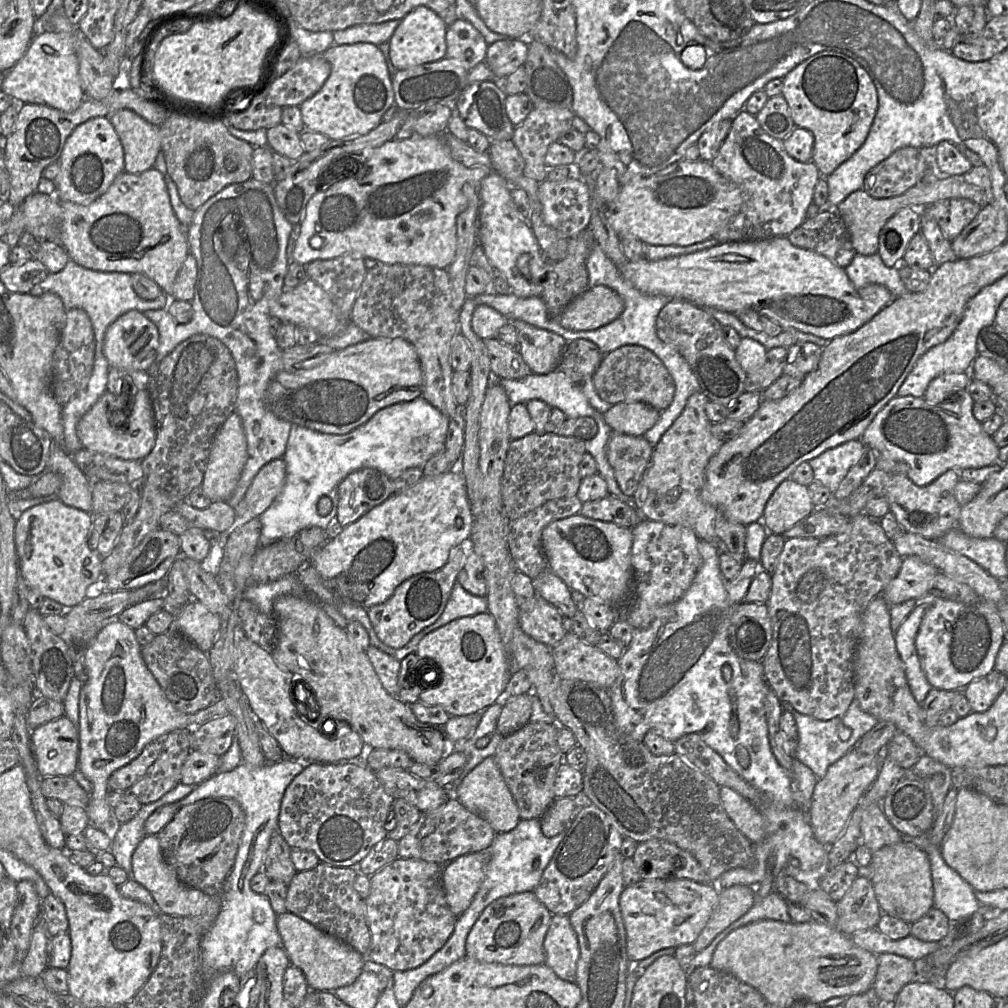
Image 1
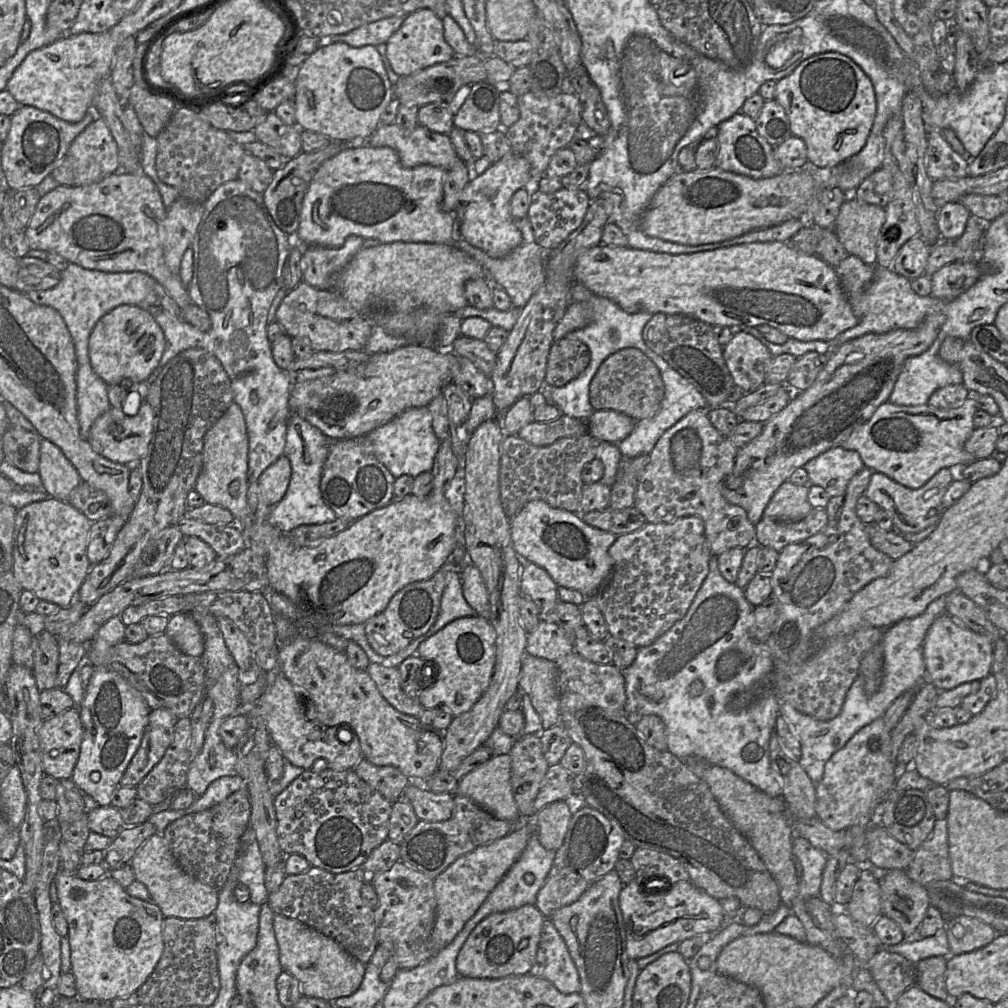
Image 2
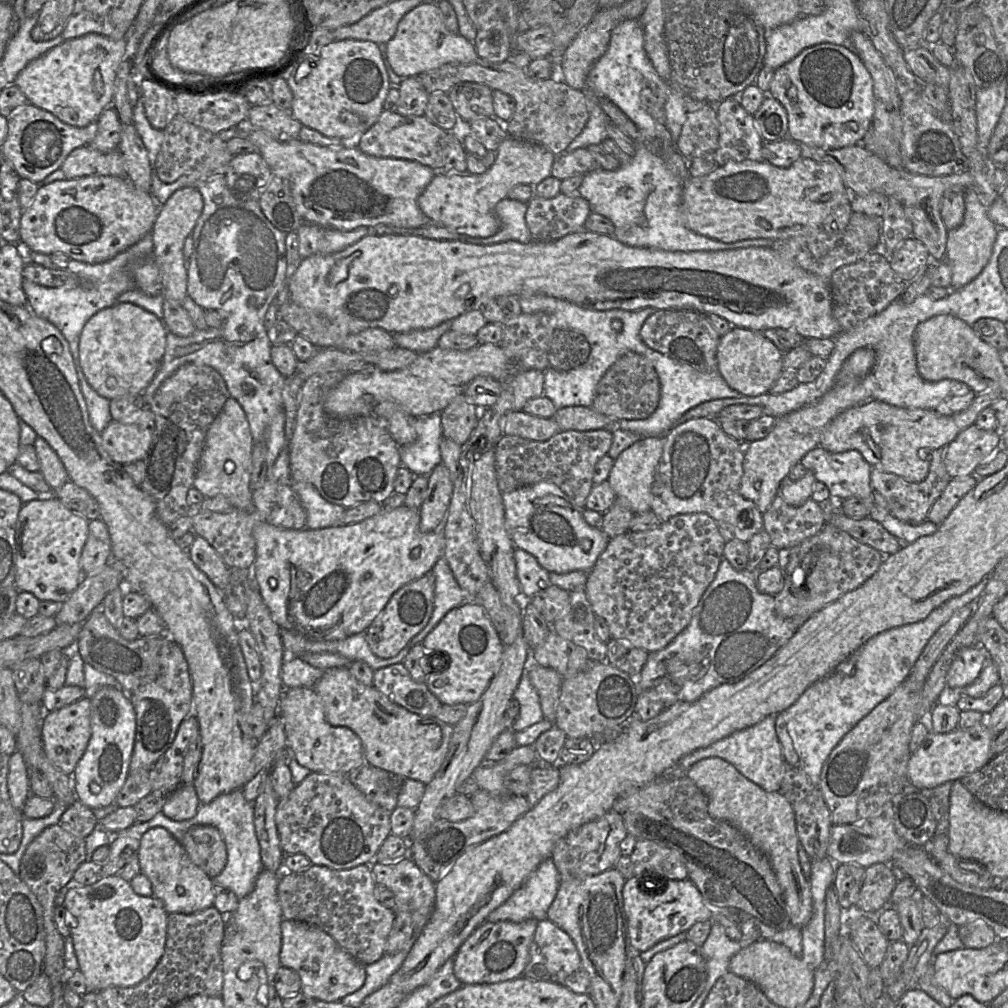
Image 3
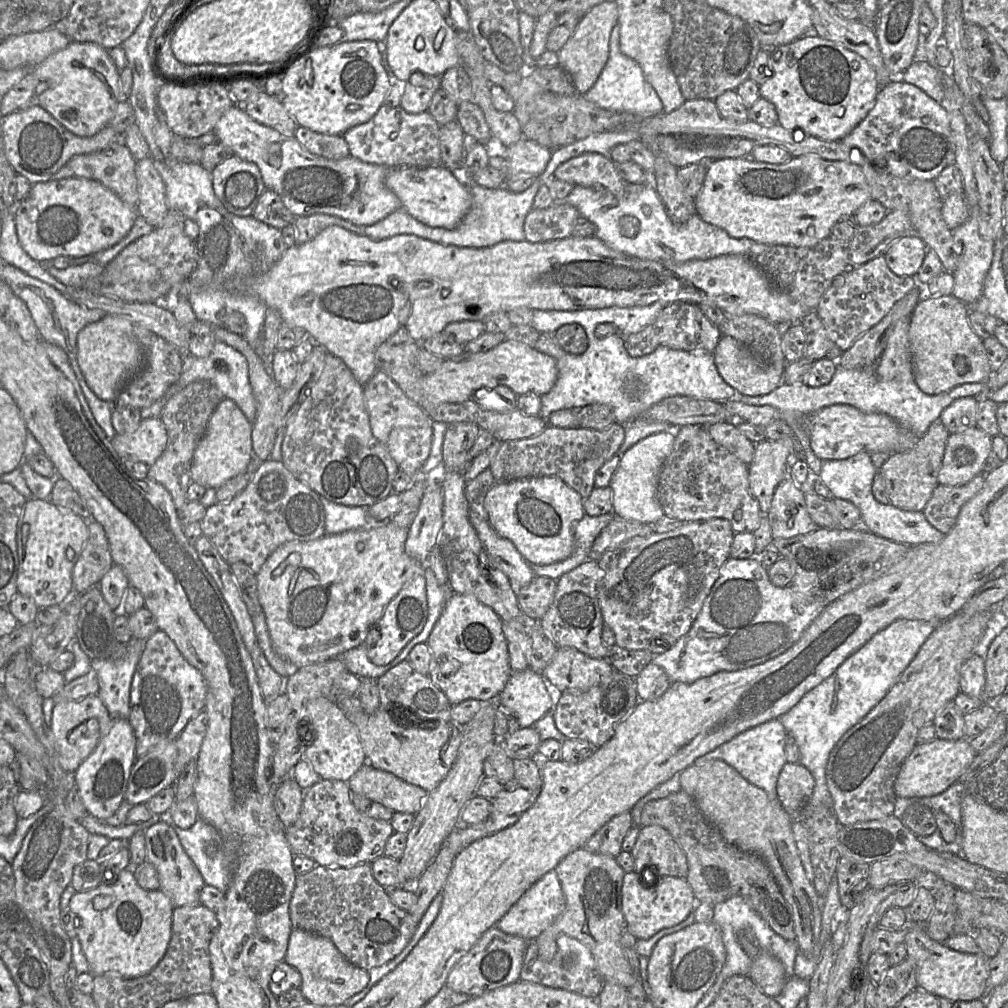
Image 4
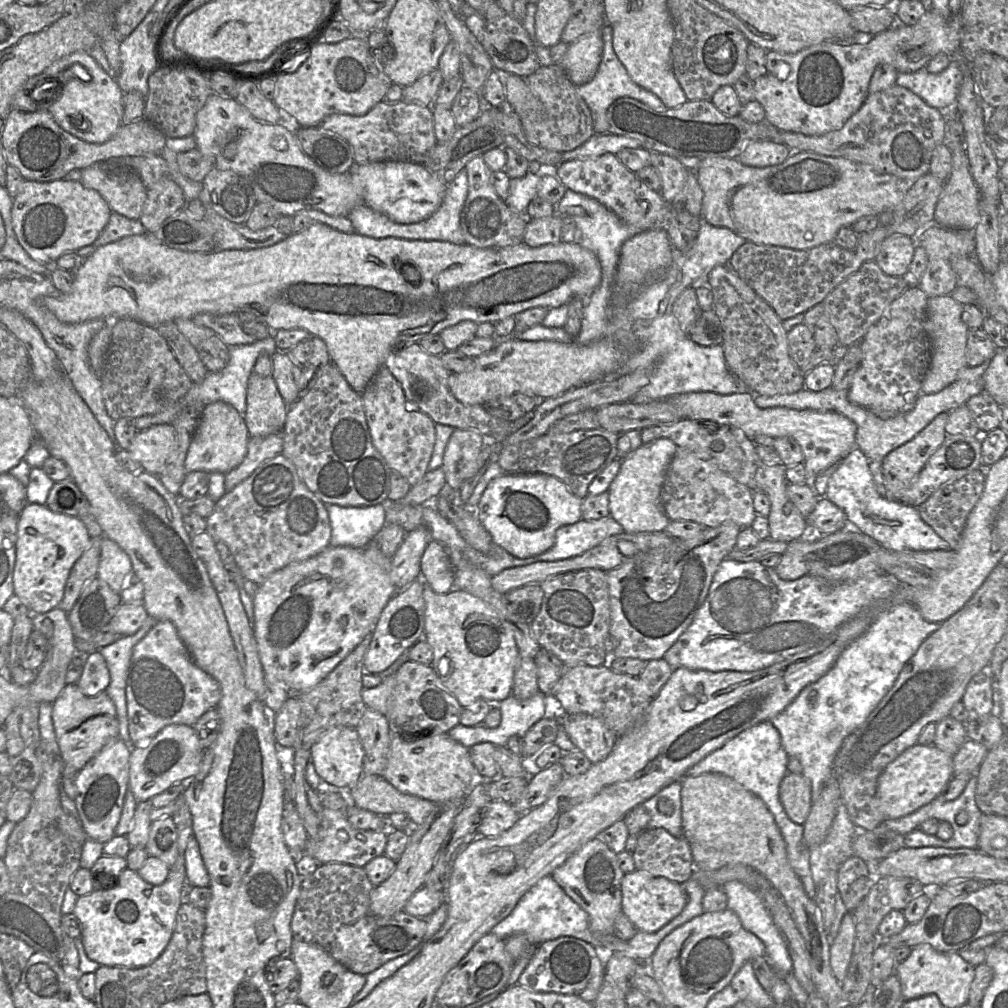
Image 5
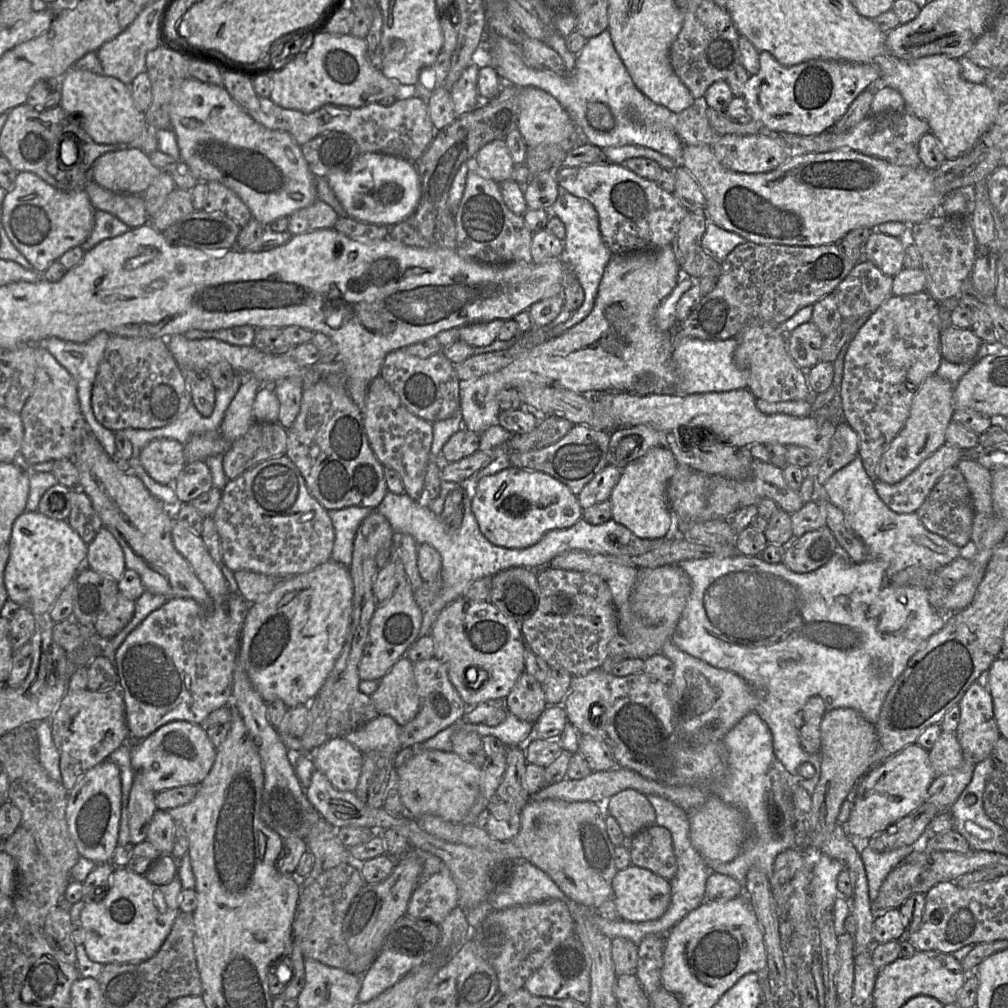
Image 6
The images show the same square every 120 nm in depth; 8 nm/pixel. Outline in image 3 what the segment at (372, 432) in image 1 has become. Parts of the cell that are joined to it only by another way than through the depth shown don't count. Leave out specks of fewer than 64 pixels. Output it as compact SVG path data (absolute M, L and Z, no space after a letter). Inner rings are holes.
M433 413L424 417L416 417L415 430L417 438L414 442L400 446L399 455L402 466L411 471L415 477L428 476L433 469L442 462L440 443L442 439L442 421L440 413ZM293 480L291 487L305 509L306 529L320 530L341 526L340 521L346 512L345 508L327 502L309 483Z

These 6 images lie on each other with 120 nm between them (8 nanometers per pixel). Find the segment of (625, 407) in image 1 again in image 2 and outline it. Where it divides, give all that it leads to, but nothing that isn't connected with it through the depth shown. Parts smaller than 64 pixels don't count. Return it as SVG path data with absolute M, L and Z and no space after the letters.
M595 410L586 422L588 432L594 438L618 444L633 431L636 420L614 410Z

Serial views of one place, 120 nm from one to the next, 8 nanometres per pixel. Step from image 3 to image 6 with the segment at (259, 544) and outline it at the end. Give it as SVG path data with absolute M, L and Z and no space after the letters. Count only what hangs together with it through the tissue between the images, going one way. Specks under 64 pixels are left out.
M330 559L309 572L298 574L282 581L268 595L262 597L257 602L250 604L242 629L238 659L243 665L253 687L265 702L280 699L288 708L290 708L298 705L308 705L311 700L317 696L326 678L332 671L345 644L351 622L352 598L353 582L349 573L349 567L345 567Z

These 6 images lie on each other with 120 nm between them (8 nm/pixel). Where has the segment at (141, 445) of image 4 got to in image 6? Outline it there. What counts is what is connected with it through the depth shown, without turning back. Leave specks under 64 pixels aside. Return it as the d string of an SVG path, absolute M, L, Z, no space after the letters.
M168 438L150 441L139 459L148 475L163 485L173 485L186 465L184 445Z

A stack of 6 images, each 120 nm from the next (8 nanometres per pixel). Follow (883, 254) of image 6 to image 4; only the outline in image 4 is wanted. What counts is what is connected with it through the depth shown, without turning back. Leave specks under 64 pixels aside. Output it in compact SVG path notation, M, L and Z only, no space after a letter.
M907 234L892 243L884 253L889 269L897 276L916 276L929 251L918 236Z

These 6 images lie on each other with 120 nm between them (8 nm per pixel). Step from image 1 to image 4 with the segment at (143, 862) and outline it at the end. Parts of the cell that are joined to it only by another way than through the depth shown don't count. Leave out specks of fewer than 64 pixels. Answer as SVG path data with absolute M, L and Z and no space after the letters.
M158 822L144 832L146 860L157 871L159 890L169 897L174 908L200 904L200 892L205 886L203 877L183 849L174 828L166 822Z

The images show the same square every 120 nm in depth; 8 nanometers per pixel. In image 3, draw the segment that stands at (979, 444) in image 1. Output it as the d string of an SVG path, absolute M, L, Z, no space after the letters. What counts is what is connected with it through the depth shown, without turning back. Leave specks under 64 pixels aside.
M985 390L975 396L966 410L951 416L941 415L936 410L901 408L871 399L838 414L824 429L819 447L832 453L857 450L873 468L896 474L910 482L920 482L928 475L933 452L940 447L947 446L962 430L975 424L979 413L1000 398L998 391Z

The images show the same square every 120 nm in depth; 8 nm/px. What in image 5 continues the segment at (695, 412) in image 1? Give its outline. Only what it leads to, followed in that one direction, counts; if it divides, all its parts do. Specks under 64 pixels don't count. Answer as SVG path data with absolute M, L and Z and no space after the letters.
M677 447L666 469L661 500L670 521L693 521L707 527L735 523L741 528L750 528L757 517L751 489L682 447Z

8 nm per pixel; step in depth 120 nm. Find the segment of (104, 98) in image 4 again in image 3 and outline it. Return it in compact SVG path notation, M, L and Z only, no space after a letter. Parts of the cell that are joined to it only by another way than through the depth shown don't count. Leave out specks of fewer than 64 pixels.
M88 33L78 38L65 40L42 56L27 64L19 72L14 84L26 96L28 103L46 110L62 122L76 127L85 127L96 122L102 111L112 104L117 68L130 53L129 42L113 40L97 33Z

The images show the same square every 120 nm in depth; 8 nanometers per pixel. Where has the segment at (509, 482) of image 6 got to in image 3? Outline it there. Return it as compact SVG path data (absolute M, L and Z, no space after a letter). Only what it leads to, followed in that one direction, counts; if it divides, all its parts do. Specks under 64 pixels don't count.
M539 482L502 493L502 502L505 511L505 528L514 546L535 557L539 565L549 573L566 574L581 571L588 574L610 541L601 528L589 526L582 517L582 511L572 507L567 496L551 482Z

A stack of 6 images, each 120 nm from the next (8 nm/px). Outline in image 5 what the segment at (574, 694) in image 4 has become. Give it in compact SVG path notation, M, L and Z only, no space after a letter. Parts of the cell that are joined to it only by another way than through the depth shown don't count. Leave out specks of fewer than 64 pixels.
M565 714L560 720L575 747L594 764L604 760L618 738L599 718L589 714Z

